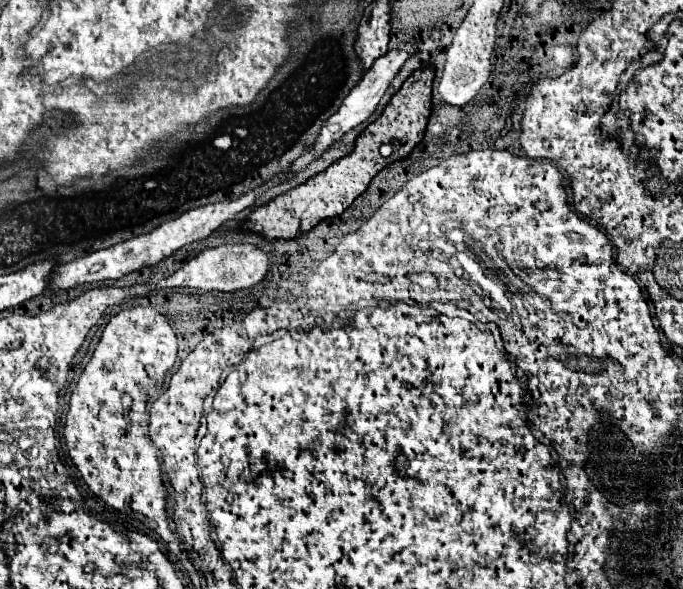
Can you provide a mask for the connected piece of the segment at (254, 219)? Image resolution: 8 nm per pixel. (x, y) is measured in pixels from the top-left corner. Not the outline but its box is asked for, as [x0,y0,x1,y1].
[243,66,433,238]

